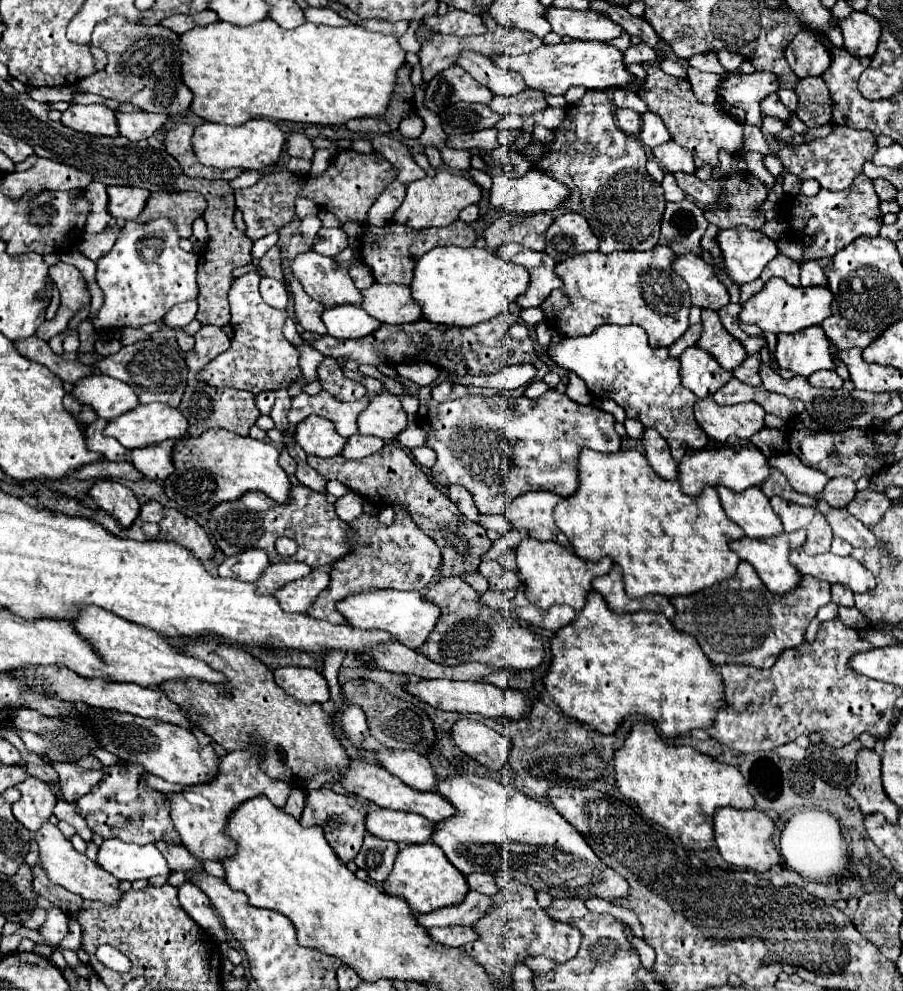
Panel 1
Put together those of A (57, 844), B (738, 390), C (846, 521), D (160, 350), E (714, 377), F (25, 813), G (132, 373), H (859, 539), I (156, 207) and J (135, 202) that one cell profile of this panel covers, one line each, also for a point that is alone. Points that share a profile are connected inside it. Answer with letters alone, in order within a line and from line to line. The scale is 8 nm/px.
A
B
C H
D G
E
F
I
J

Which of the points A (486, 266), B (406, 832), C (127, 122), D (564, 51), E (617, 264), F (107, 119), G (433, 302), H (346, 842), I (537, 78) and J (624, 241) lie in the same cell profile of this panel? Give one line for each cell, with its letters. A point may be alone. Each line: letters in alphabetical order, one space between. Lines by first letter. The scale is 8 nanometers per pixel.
A G
B
C
D I
E
F
H
J

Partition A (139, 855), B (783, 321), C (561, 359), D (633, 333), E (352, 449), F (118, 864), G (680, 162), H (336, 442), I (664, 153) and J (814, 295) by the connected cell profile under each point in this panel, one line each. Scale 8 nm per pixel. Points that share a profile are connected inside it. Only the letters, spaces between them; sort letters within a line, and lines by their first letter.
A F
B J
C D
E
G I
H

